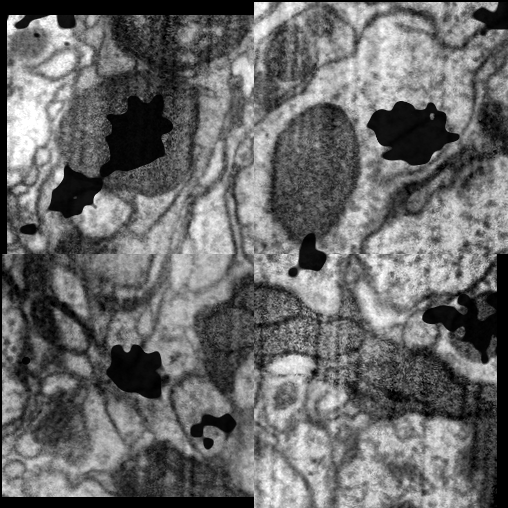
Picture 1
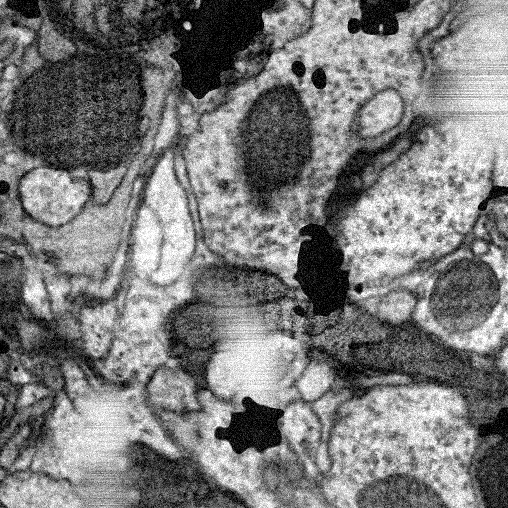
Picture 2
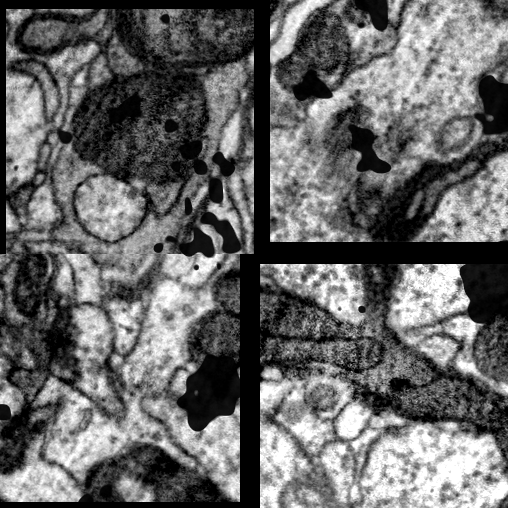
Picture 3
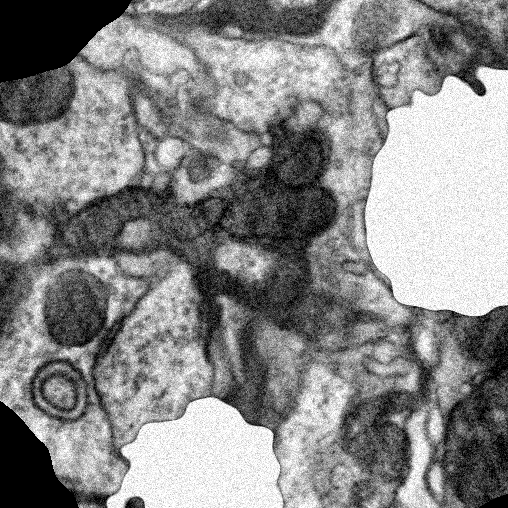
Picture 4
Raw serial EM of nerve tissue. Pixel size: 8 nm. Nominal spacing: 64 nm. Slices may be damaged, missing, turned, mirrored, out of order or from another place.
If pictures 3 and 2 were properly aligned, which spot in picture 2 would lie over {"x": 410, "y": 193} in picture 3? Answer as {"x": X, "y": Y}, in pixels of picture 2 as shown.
{"x": 342, "y": 174}

